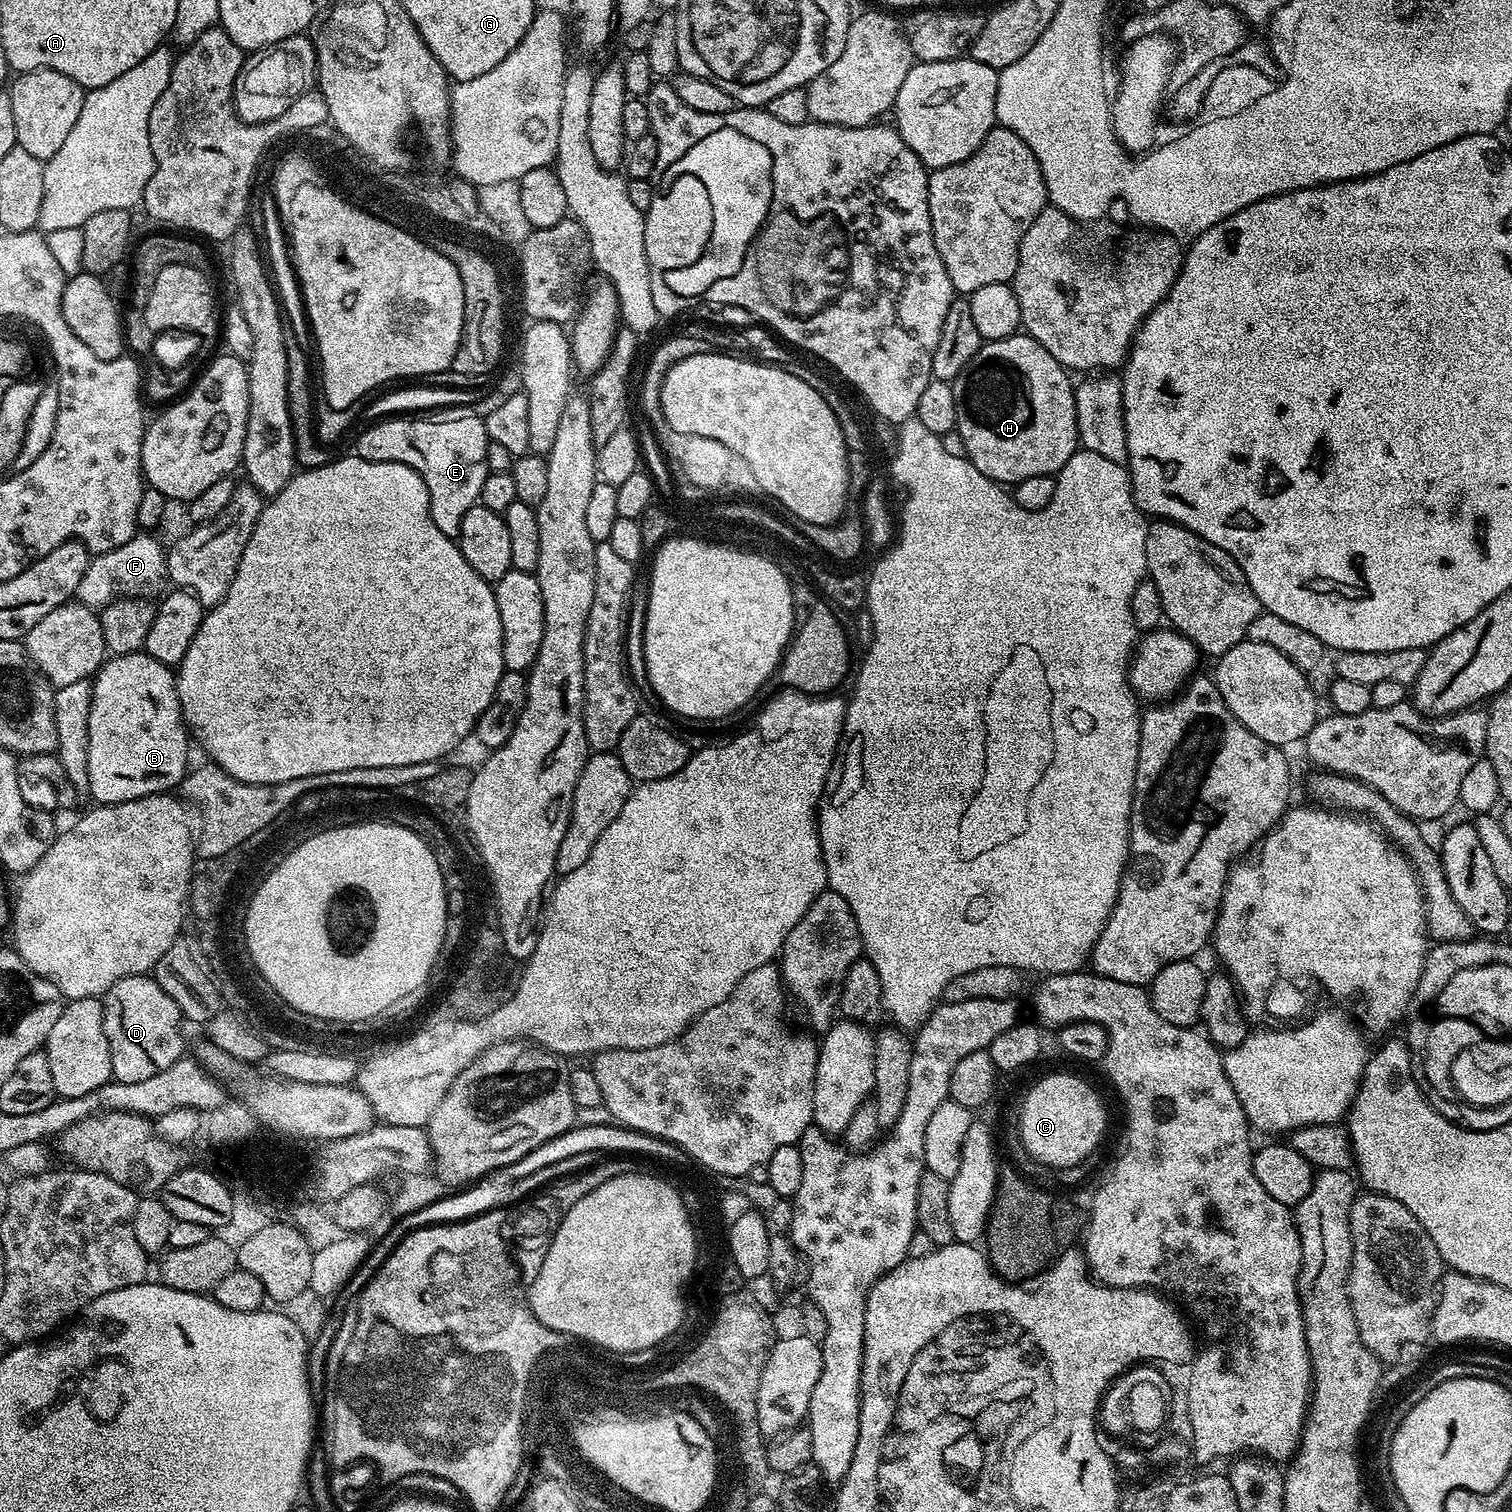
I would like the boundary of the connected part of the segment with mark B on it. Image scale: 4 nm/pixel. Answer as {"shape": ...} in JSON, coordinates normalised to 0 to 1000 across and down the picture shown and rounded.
{"shape":[[[93,430],[89,433],[81,433],[69,436],[69,438],[63,444],[60,450],[61,461],[60,462],[60,472],[58,473],[58,524],[62,526],[64,532],[80,532],[86,530],[89,528],[97,528],[99,525],[111,524],[116,522],[125,510],[124,492],[126,493],[126,485],[122,478],[122,473],[118,464],[118,456],[116,456],[116,448],[114,442],[110,439],[104,438],[97,431]]]}

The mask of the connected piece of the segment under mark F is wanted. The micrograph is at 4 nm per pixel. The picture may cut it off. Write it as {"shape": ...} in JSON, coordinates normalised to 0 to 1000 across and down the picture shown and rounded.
{"shape":[[[91,353],[86,356],[86,358],[78,361],[78,364],[62,367],[59,370],[57,380],[54,380],[54,385],[52,388],[50,396],[58,402],[65,403],[73,399],[75,397],[98,393],[95,392],[101,392],[106,386],[109,386],[111,380],[110,362],[101,354],[103,354]]]}

